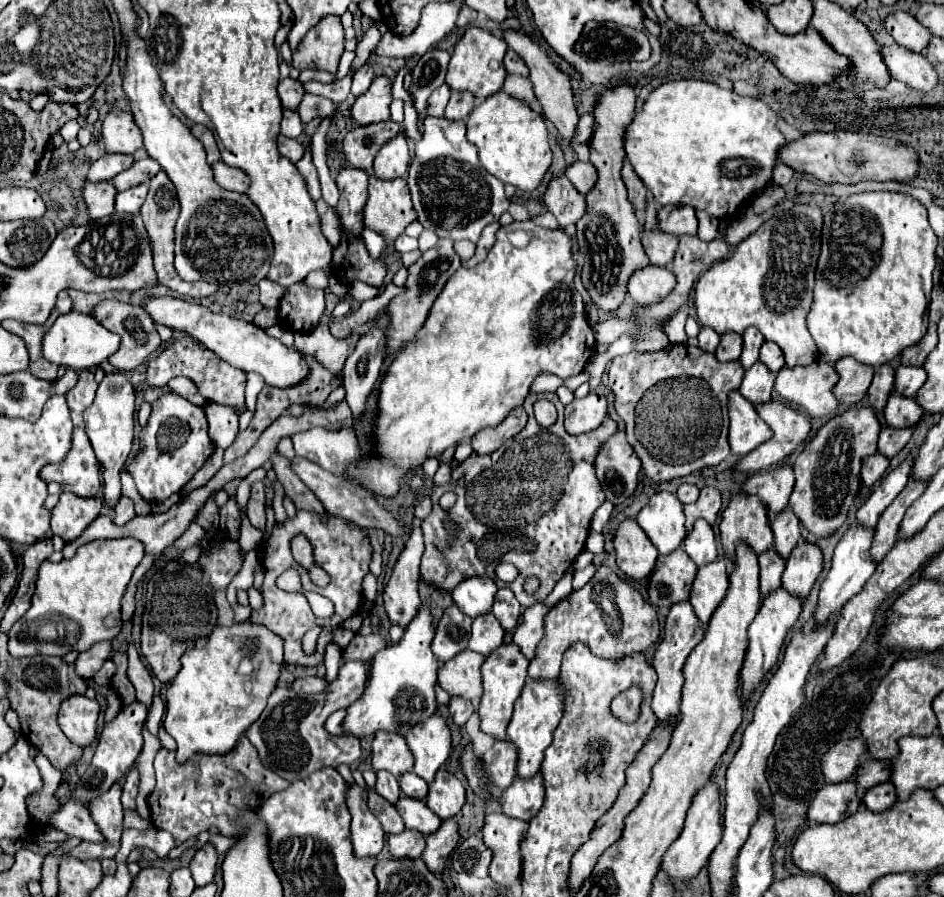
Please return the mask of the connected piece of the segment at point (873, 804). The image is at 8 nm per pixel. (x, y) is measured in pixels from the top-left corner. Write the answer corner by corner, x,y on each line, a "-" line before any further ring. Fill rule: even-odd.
888,781
888,783
880,783
872,789
868,789
868,793
864,795
864,805
874,813
882,813
882,811
890,809
896,803
896,799
898,799
896,789

